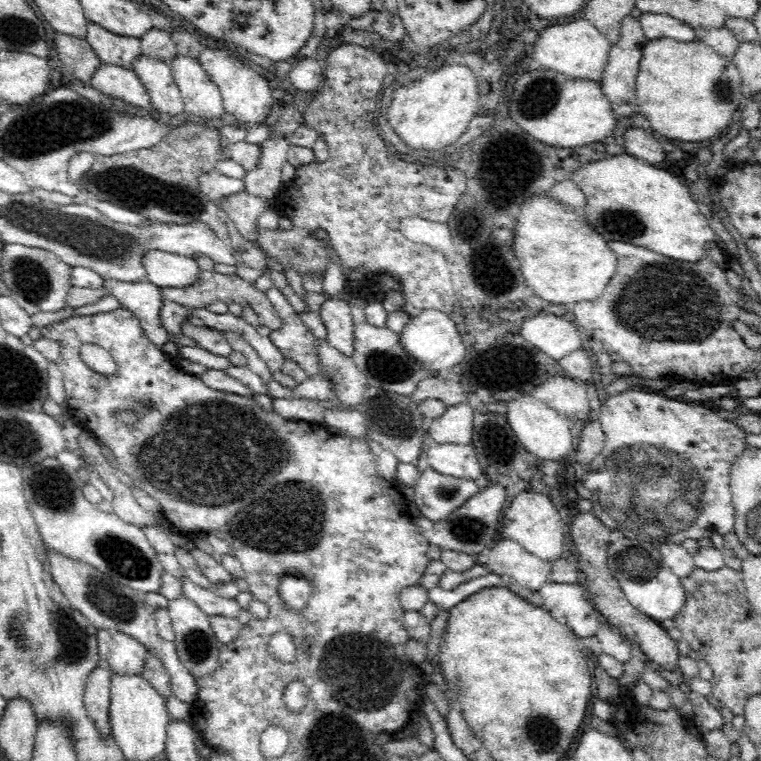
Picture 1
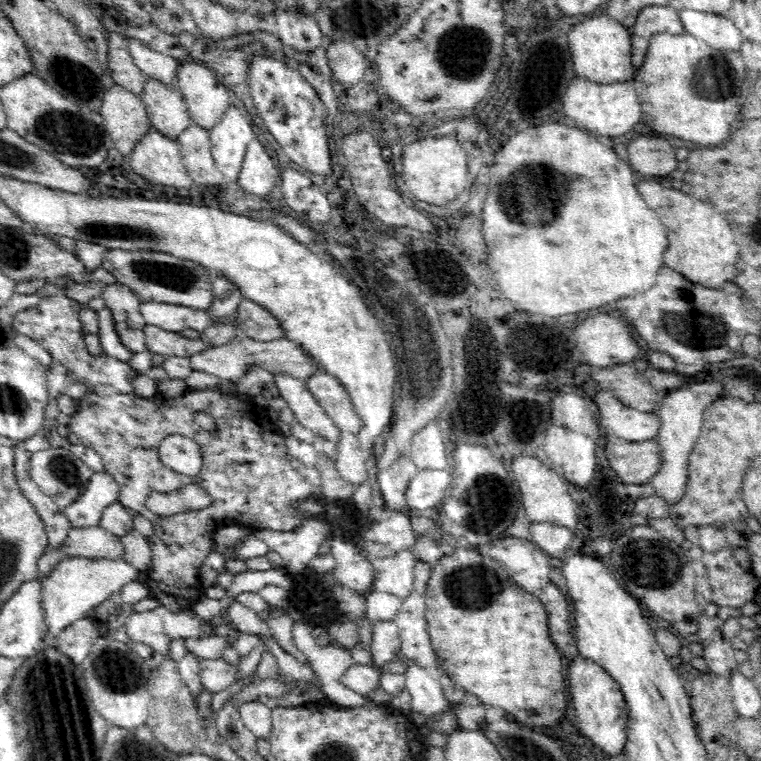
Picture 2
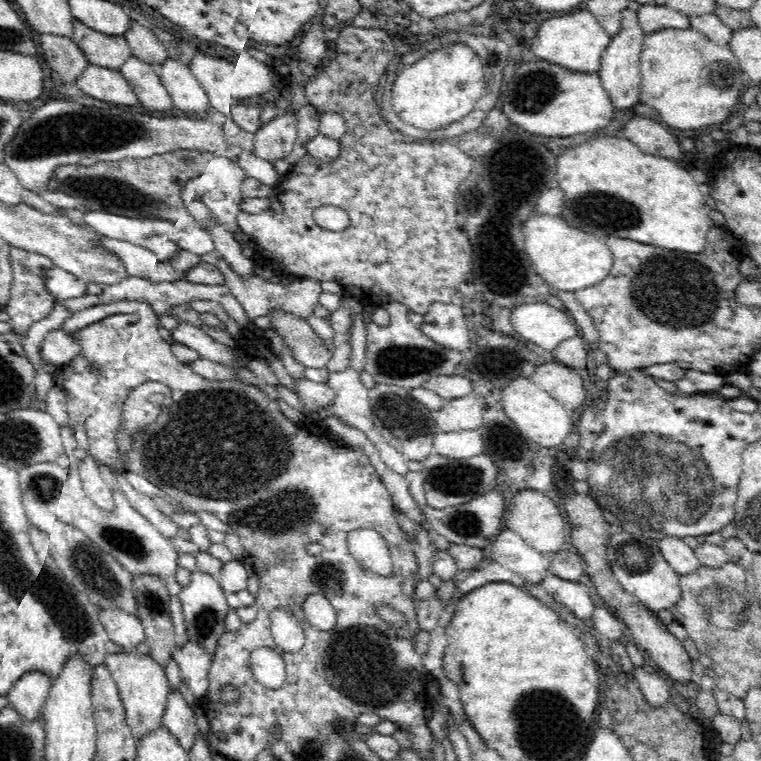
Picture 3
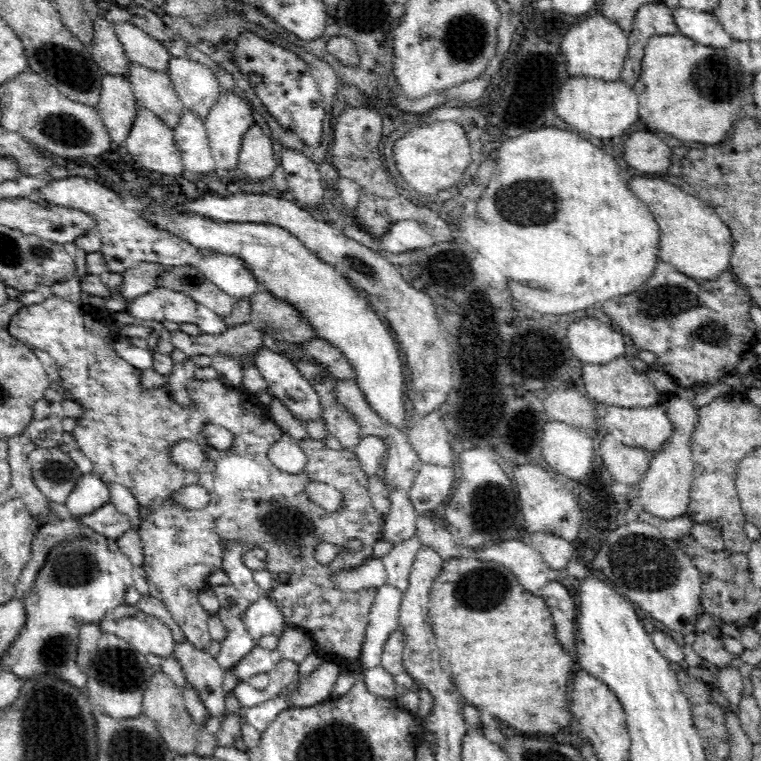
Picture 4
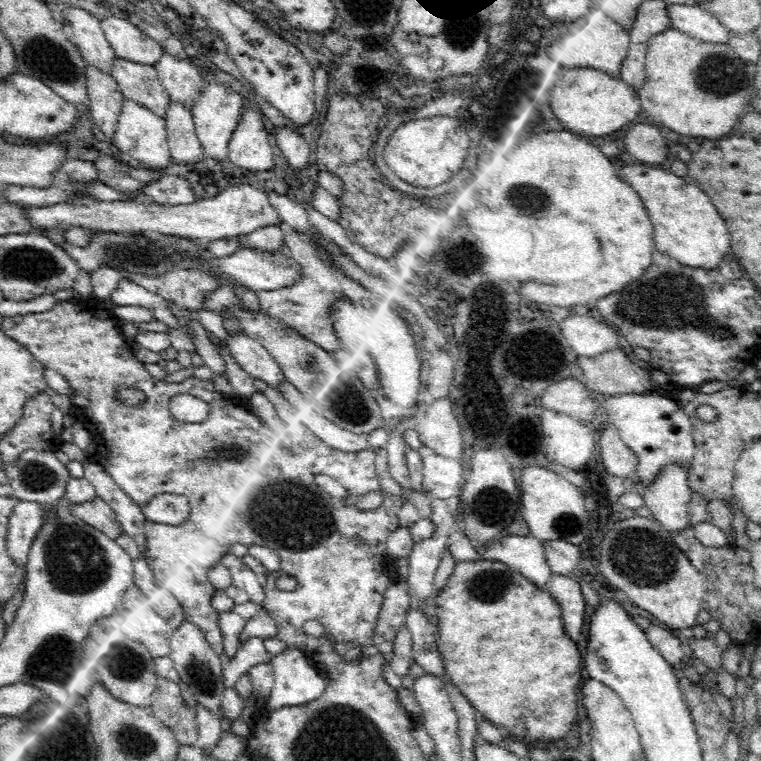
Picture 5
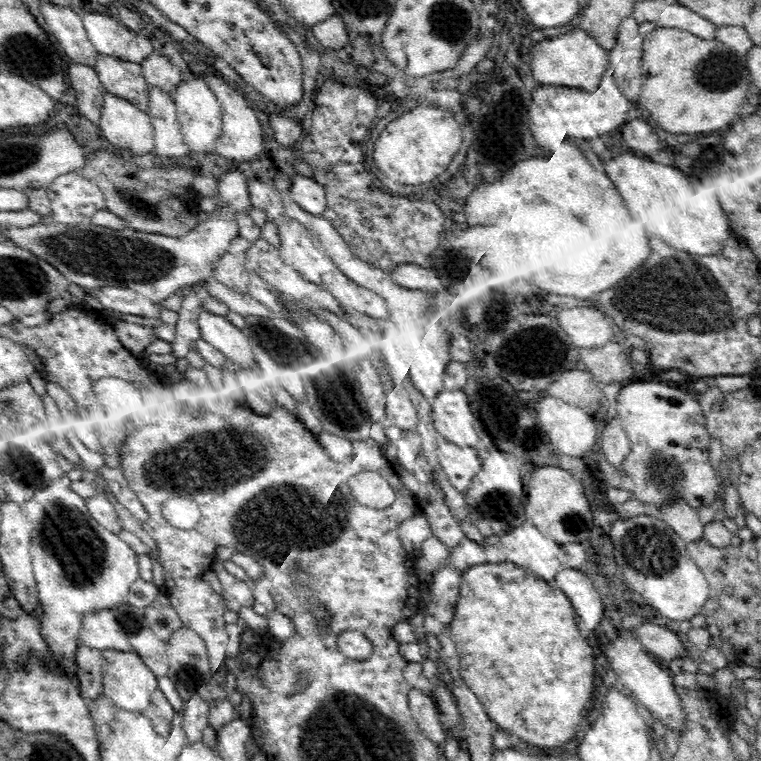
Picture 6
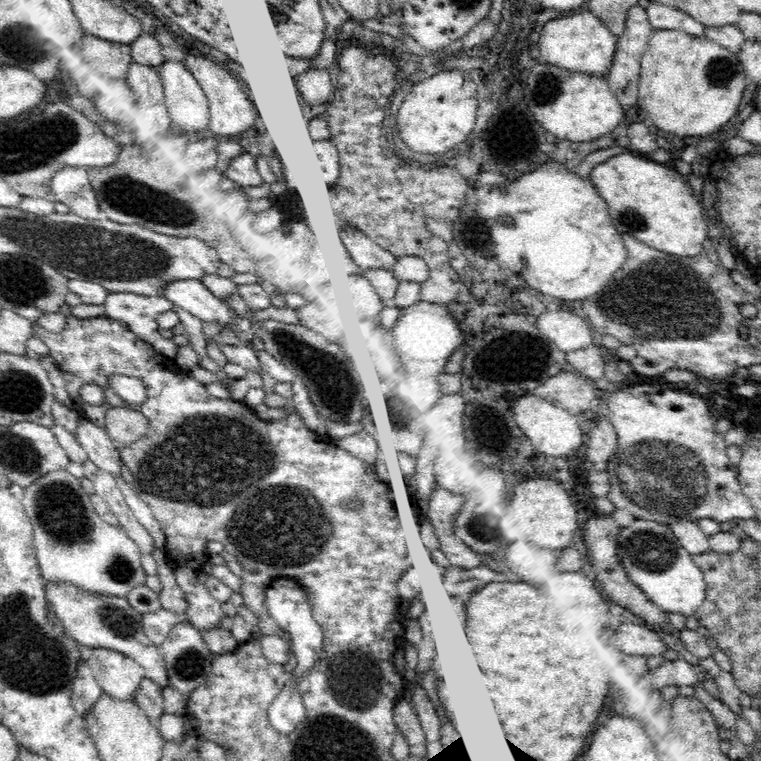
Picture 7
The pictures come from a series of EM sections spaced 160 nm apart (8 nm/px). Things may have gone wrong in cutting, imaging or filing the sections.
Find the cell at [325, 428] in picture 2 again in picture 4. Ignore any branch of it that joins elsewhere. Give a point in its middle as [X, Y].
[285, 380]

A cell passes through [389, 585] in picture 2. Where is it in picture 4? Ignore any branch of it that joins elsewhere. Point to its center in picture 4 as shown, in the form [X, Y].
[399, 560]

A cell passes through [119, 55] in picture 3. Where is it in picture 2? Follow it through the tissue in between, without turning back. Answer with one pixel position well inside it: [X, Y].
[168, 115]

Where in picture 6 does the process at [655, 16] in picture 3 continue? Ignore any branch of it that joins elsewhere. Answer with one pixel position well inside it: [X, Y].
[677, 15]

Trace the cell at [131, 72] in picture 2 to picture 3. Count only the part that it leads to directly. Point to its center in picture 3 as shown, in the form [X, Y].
[48, 11]

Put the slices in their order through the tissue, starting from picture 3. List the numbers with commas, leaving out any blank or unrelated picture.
3, 1, 7, 6, 5, 4, 2

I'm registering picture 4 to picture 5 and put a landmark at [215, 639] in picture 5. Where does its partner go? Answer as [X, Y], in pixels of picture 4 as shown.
[211, 644]

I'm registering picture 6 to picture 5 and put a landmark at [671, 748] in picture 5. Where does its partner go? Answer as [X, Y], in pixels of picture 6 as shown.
[679, 742]

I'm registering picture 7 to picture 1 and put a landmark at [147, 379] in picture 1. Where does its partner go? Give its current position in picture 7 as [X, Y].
[145, 386]

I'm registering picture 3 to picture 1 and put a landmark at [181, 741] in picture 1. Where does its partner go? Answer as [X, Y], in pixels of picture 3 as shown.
[184, 732]

